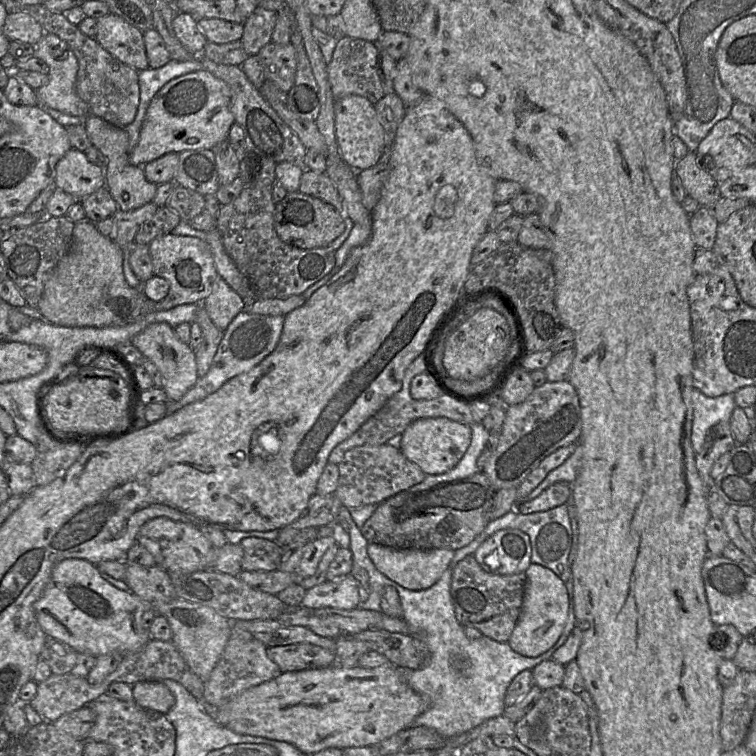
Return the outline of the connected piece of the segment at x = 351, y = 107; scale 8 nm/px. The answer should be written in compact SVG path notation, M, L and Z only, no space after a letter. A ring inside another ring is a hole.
M350 94L335 100L335 135L341 157L355 171L373 167L386 153L383 126L374 105L363 96Z

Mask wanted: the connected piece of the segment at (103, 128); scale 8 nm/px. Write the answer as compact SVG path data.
M87 115L84 118L84 126L91 145L96 147L105 157L105 186L115 200L118 209L131 211L152 202L157 185L146 179L143 167L132 165L129 162L127 153L128 134L126 130L94 115Z

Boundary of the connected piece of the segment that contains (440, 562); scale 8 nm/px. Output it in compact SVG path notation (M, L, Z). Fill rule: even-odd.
M368 543L367 553L376 569L398 585L413 591L424 590L434 585L454 557L451 549L399 549Z

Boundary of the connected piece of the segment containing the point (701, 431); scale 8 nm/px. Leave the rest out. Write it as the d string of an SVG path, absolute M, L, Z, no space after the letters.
M695 388L691 394L691 402L693 407L691 442L697 454L703 447L709 429L720 422L729 422L736 403L733 394L708 397Z

